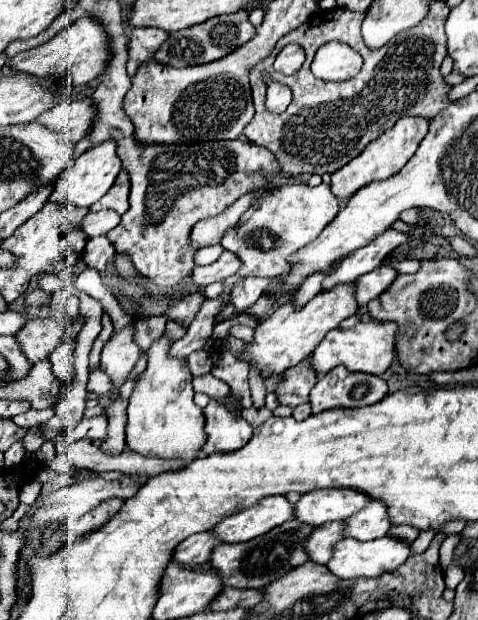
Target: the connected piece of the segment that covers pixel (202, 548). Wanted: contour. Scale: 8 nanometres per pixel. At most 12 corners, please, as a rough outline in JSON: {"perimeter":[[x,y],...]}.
{"perimeter":[[208,531],[176,545],[172,561],[184,567],[202,565],[220,545]]}

